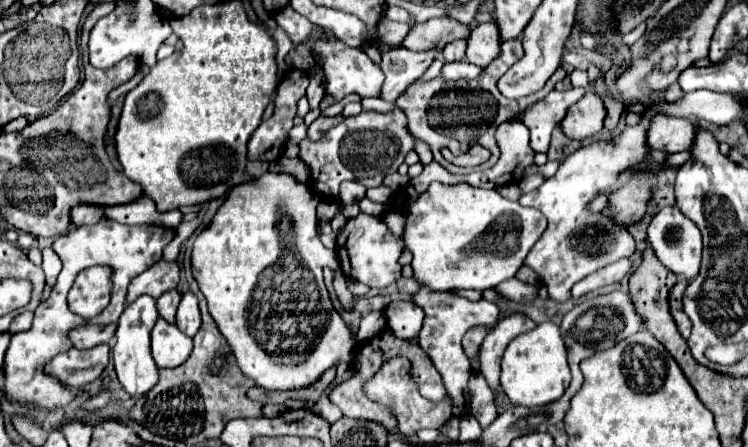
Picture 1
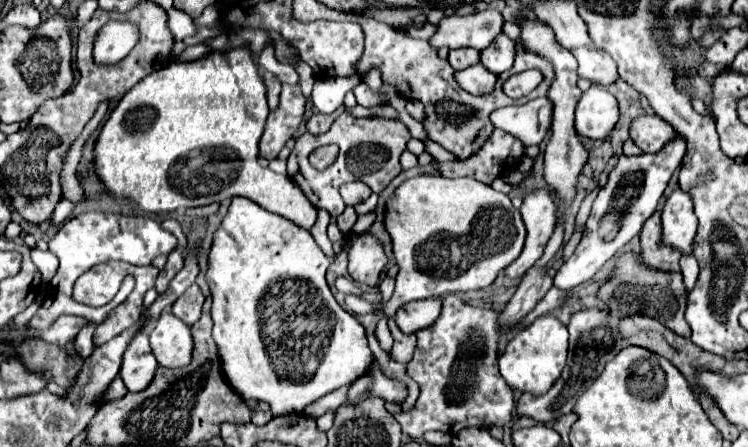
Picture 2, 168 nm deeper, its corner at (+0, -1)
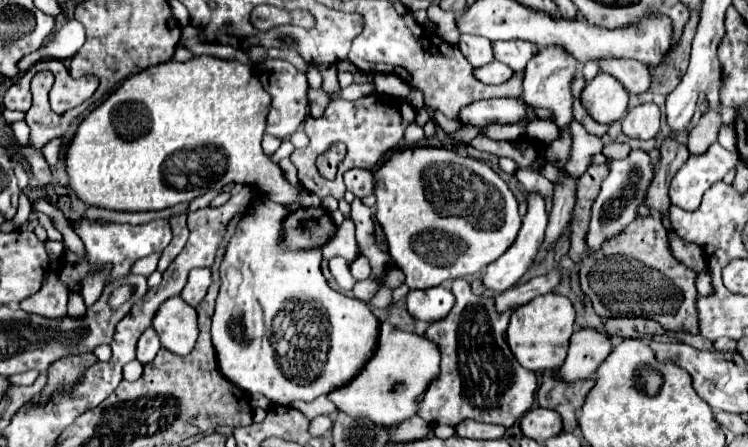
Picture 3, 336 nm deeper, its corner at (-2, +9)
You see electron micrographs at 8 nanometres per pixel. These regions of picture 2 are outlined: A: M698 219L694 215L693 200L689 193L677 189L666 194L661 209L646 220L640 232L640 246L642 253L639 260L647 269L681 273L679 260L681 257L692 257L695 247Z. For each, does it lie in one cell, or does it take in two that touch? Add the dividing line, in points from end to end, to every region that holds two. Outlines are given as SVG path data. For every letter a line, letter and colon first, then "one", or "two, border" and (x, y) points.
A: two, border (660, 210), (660, 240), (668, 247), (675, 249), (681, 256)

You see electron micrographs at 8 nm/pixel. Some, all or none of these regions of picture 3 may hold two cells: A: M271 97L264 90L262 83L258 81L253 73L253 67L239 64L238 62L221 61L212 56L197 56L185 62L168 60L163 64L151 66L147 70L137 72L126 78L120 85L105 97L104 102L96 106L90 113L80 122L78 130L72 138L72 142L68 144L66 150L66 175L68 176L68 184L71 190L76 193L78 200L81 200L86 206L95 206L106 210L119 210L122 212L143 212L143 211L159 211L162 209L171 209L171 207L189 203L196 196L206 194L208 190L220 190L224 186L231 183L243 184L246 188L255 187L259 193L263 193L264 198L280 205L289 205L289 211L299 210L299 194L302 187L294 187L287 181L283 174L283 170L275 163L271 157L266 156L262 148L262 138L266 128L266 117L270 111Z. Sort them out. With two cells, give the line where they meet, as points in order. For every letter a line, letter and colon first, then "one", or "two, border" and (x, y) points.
A: one

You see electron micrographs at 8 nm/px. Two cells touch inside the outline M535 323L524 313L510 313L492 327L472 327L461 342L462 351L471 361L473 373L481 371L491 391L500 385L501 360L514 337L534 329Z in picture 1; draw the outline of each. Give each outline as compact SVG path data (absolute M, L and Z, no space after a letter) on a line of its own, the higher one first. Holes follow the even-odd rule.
M510 313L491 327L479 348L480 371L491 391L500 385L501 360L506 346L514 337L534 329L535 323L524 313Z
M476 326L472 327L467 333L465 333L464 338L461 342L462 351L466 353L467 357L471 361L471 366L473 373L480 372L480 362L479 362L479 348L486 338L486 335L490 332L491 327L487 326Z

